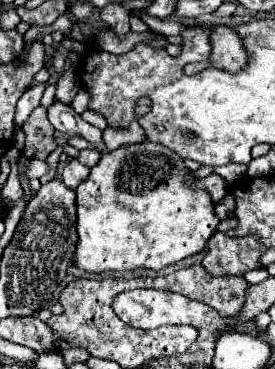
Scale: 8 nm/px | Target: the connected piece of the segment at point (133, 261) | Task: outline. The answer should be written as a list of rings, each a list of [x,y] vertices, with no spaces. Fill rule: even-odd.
[[[141,142],[131,146],[121,146],[101,156],[91,174],[77,188],[77,254],[75,264],[87,272],[107,272],[107,270],[131,270],[131,268],[151,268],[161,270],[181,258],[201,252],[209,238],[219,226],[215,216],[215,204],[207,190],[191,188],[199,178],[185,168],[179,154],[157,146],[155,142]]]

